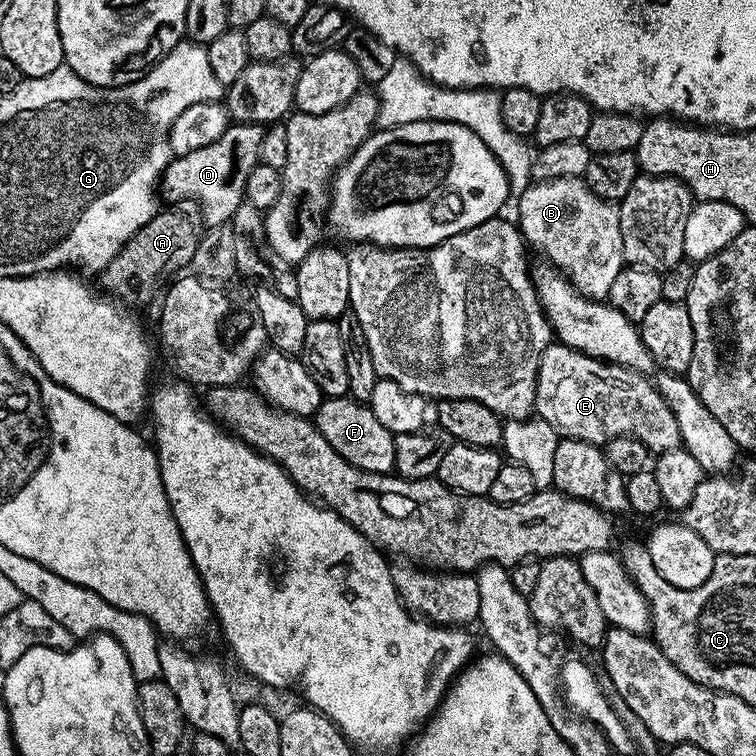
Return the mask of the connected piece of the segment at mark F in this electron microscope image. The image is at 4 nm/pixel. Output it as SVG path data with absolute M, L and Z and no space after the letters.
M349 395L329 396L318 406L314 422L322 438L326 438L326 442L330 442L330 446L334 446L334 450L338 450L338 454L346 458L346 462L367 472L388 474L395 469L395 435L386 430L386 426L382 426L378 418L374 418L374 410L369 408L367 403L354 400Z

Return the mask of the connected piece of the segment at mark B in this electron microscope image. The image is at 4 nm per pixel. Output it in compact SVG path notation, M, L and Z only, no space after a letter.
M579 176L538 180L518 197L520 235L541 252L543 259L564 273L581 296L603 301L614 278L626 267L622 254L620 209L613 201L598 198Z

